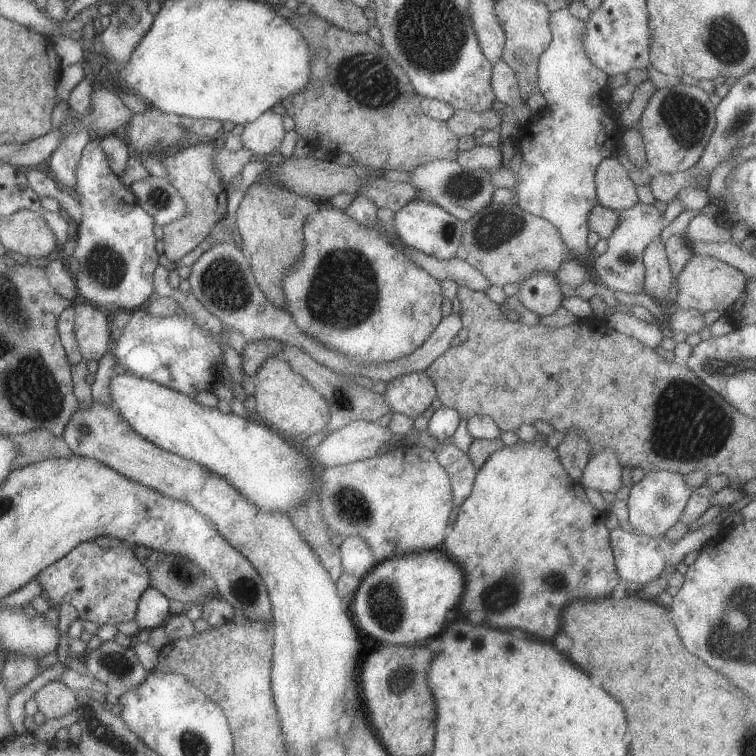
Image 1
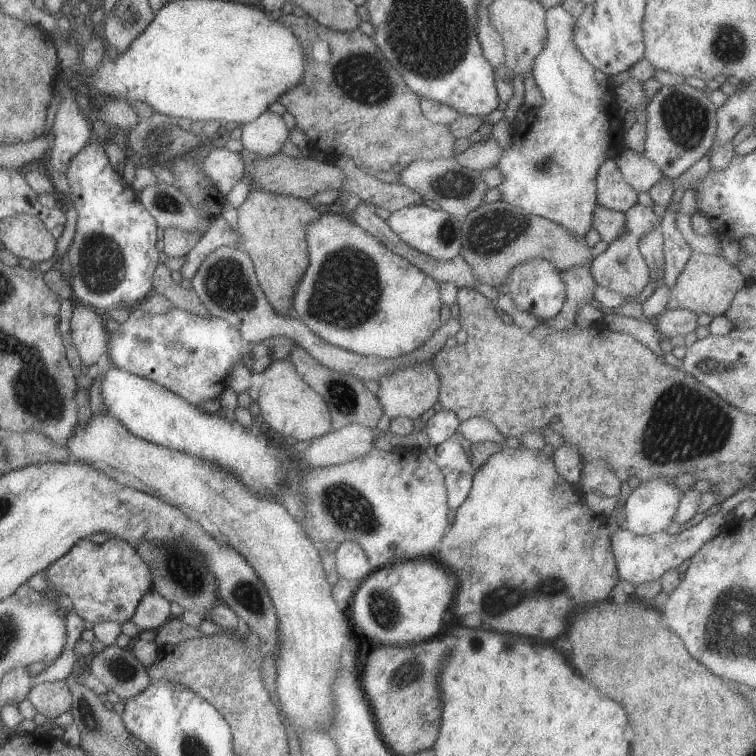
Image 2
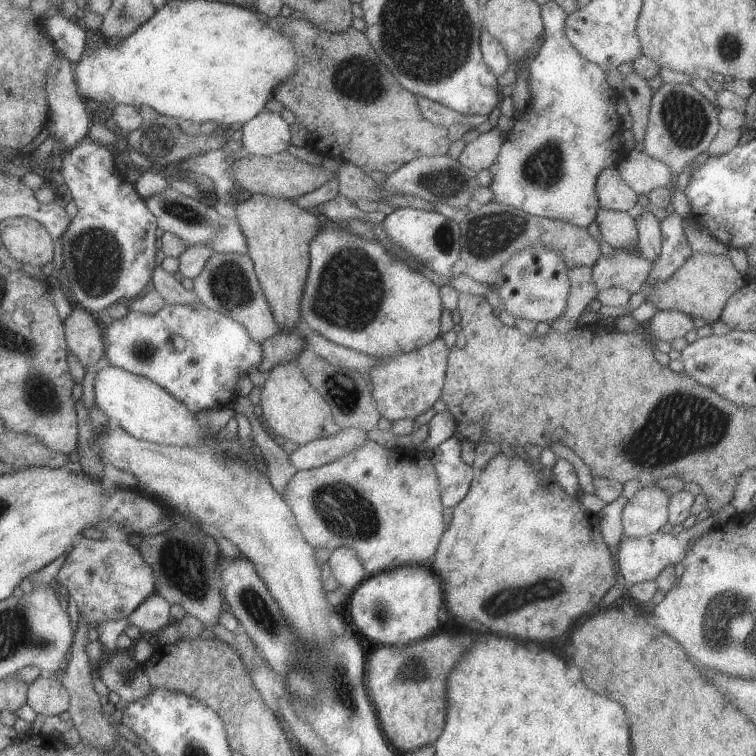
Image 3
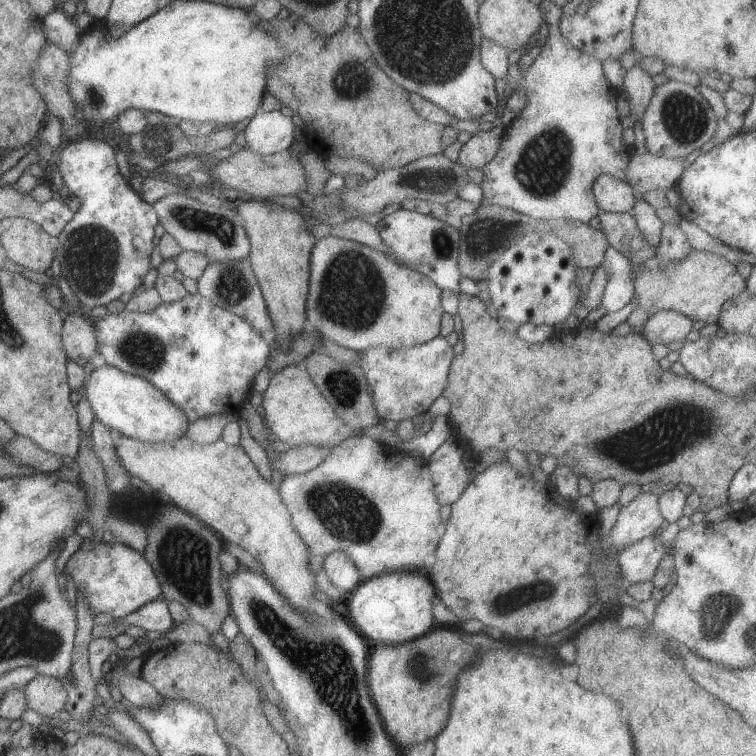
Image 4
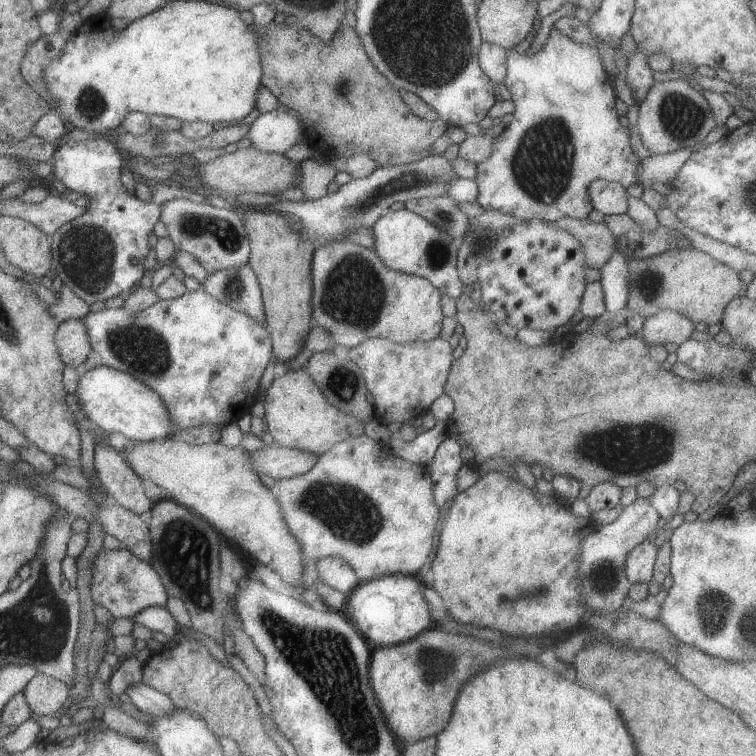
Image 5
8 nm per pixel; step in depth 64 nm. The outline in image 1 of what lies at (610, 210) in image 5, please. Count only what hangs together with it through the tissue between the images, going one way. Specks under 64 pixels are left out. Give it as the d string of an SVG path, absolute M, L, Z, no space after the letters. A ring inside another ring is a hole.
M615 156L601 160L597 166L595 188L599 204L613 212L621 212L639 204L635 184L629 180L627 170L617 162Z

